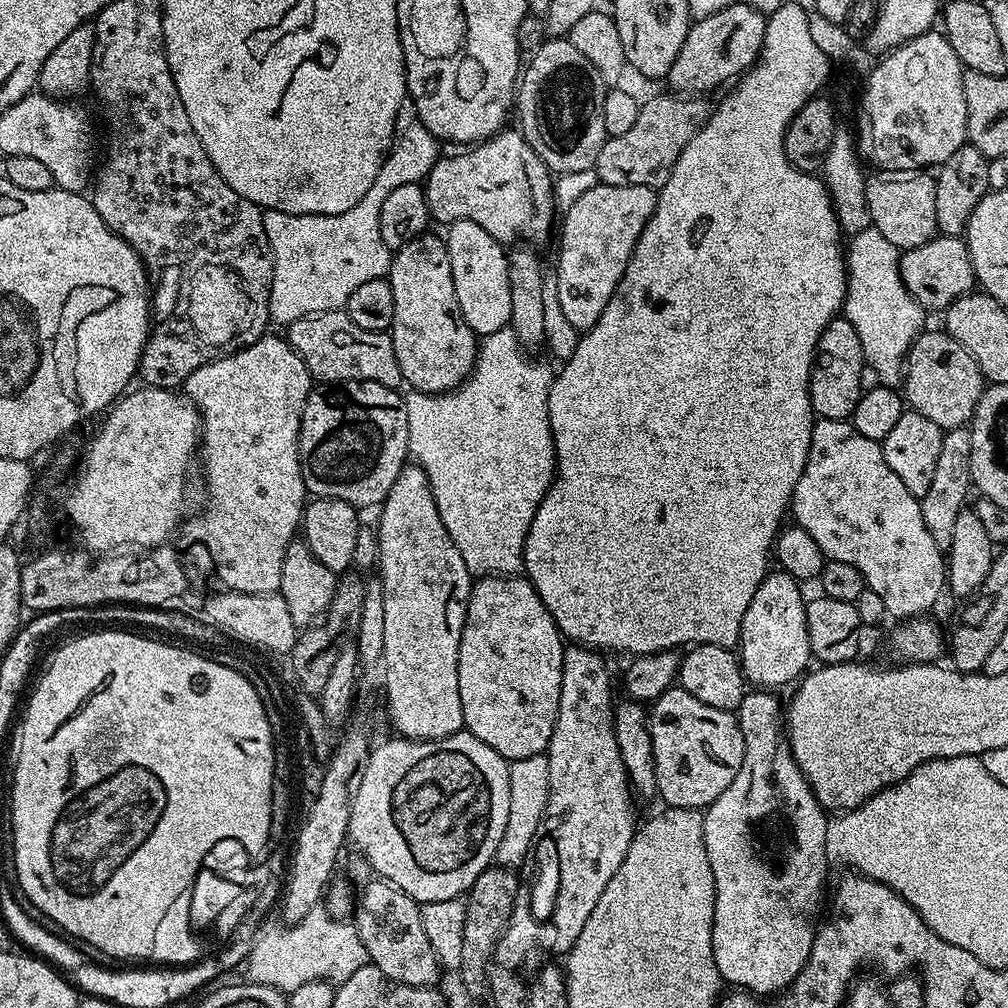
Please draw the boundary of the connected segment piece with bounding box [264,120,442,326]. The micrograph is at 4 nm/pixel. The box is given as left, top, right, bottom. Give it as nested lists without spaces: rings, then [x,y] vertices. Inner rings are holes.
[[[414,120],[406,128],[401,127],[387,156],[384,165],[378,170],[378,178],[374,178],[374,186],[366,190],[366,198],[358,202],[358,206],[350,206],[342,214],[302,214],[291,216],[282,210],[267,210],[264,212],[266,238],[272,247],[272,285],[268,299],[268,315],[281,326],[292,324],[298,318],[306,318],[315,312],[335,312],[347,305],[350,294],[362,286],[362,282],[374,282],[374,278],[385,278],[388,267],[392,265],[393,249],[382,242],[382,202],[390,195],[394,186],[406,186],[423,181],[430,174],[430,170],[441,159],[441,141],[436,139],[424,124]]]

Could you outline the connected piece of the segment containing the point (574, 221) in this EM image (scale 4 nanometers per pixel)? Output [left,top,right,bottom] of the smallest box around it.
[554,183,657,330]

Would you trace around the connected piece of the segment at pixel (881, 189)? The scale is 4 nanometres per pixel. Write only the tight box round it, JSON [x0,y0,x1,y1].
[866,167,938,250]

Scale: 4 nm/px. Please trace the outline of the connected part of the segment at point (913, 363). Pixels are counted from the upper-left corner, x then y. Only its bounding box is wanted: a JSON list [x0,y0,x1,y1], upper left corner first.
[902,330,986,428]

